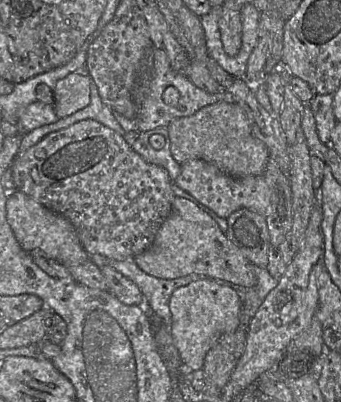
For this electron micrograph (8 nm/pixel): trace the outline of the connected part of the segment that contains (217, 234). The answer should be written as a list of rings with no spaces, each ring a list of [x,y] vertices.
[[[177,196],[153,243],[147,250],[136,255],[134,262],[148,275],[162,279],[174,279],[195,273],[243,287],[252,287],[257,281],[251,270],[251,265],[254,264],[244,257],[217,223],[196,204]]]

